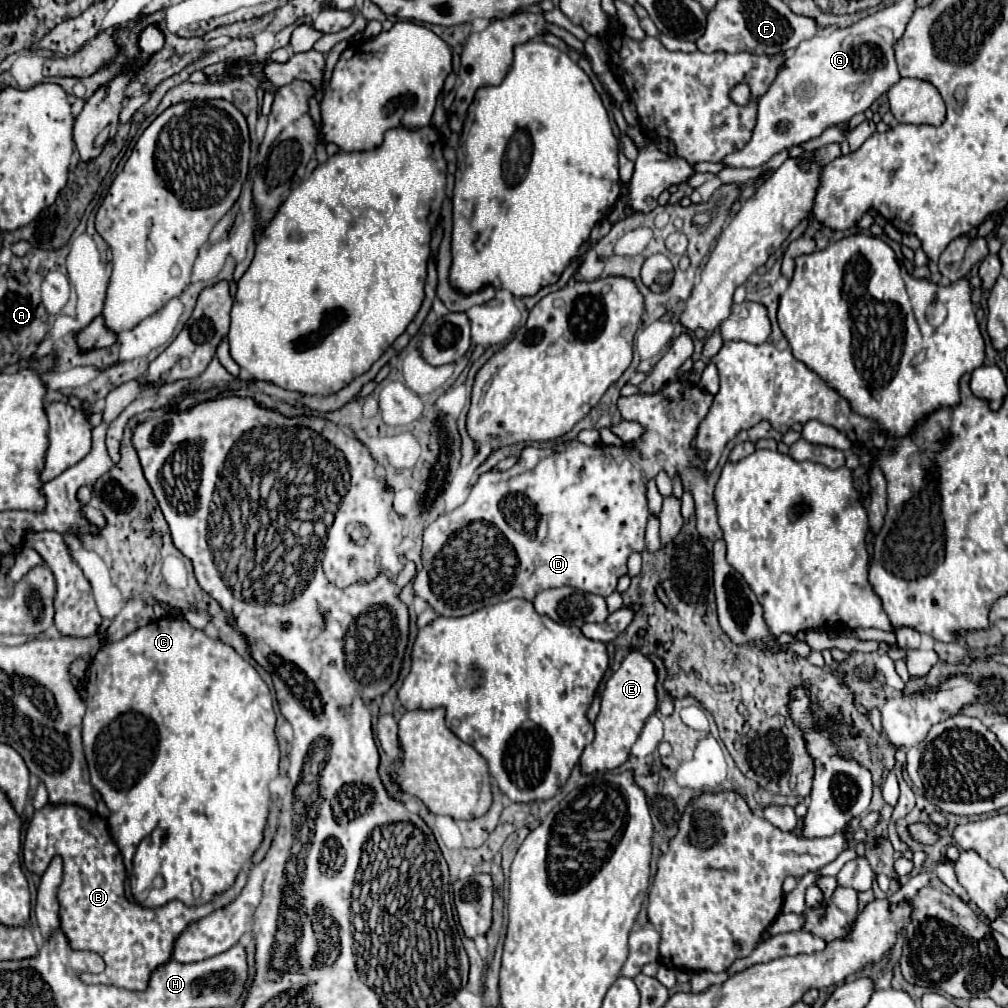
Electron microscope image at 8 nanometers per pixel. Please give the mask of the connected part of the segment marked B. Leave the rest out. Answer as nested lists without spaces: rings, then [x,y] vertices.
[[[47,804],[43,810],[37,810],[33,820],[29,822],[27,836],[22,844],[22,854],[23,863],[27,866],[27,870],[35,870],[35,872],[47,870],[53,856],[60,856],[64,861],[62,882],[57,890],[57,900],[61,906],[61,912],[59,912],[61,930],[65,932],[73,950],[91,950],[91,952],[97,952],[105,960],[105,970],[101,974],[81,972],[79,978],[85,984],[109,984],[109,986],[119,986],[119,988],[135,990],[135,992],[147,990],[151,972],[171,960],[177,936],[191,922],[199,922],[201,918],[213,914],[215,910],[229,906],[241,894],[241,890],[247,882],[247,870],[241,870],[235,884],[227,892],[223,892],[219,898],[215,898],[215,902],[209,902],[207,906],[187,908],[181,902],[169,902],[167,906],[155,908],[155,910],[141,908],[139,904],[129,902],[125,898],[125,876],[127,874],[125,874],[123,860],[119,856],[119,850],[117,850],[115,842],[111,840],[105,818],[99,818],[97,812],[89,812],[89,810],[75,806],[75,804],[65,804],[65,806],[63,804],[61,806]]]

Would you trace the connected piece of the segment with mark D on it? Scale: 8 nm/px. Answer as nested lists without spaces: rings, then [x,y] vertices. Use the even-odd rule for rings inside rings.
[[[673,380],[669,384],[665,384],[657,394],[653,396],[643,396],[643,394],[635,394],[629,398],[619,398],[617,408],[623,416],[623,420],[635,420],[639,424],[643,424],[647,428],[647,432],[643,434],[643,438],[639,442],[627,444],[623,448],[615,448],[615,446],[585,446],[581,442],[569,442],[567,446],[559,446],[555,448],[557,452],[553,452],[551,456],[547,456],[547,450],[541,448],[533,448],[527,446],[519,458],[519,462],[509,470],[509,472],[487,472],[483,474],[477,484],[471,488],[469,498],[465,500],[465,504],[461,504],[457,510],[447,512],[443,516],[439,516],[433,524],[429,524],[423,532],[423,552],[421,552],[421,560],[423,560],[423,568],[421,572],[417,572],[415,580],[413,580],[413,590],[415,596],[423,598],[425,602],[429,602],[429,606],[439,614],[439,616],[467,616],[475,610],[481,610],[485,606],[491,604],[499,604],[503,600],[511,600],[511,598],[523,598],[523,600],[533,600],[537,592],[547,590],[547,588],[559,588],[559,586],[575,586],[579,590],[591,592],[591,594],[599,594],[603,598],[607,598],[609,594],[615,592],[617,588],[617,580],[621,576],[627,574],[627,558],[631,552],[643,552],[645,550],[645,526],[647,526],[647,516],[649,516],[649,508],[647,508],[647,498],[645,498],[645,484],[649,478],[653,478],[659,470],[665,470],[669,476],[673,476],[675,472],[681,474],[683,486],[685,490],[693,492],[695,498],[695,514],[697,514],[697,530],[699,534],[703,534],[709,540],[719,540],[719,522],[717,522],[717,506],[715,506],[714,490],[719,480],[719,472],[717,468],[709,474],[709,478],[705,476],[705,468],[703,468],[703,458],[699,456],[699,450],[693,446],[693,440],[697,438],[699,426],[703,422],[703,418],[709,414],[709,408],[713,404],[713,396],[709,392],[701,392],[699,386],[691,384],[691,382],[681,382],[681,380]]]

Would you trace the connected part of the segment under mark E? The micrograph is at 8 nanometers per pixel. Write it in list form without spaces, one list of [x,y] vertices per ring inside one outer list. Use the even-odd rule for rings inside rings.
[[[631,652],[617,672],[611,674],[611,678],[605,682],[605,688],[601,692],[601,712],[595,720],[595,740],[583,750],[581,754],[581,774],[593,774],[593,772],[605,772],[619,768],[627,758],[629,750],[635,744],[647,716],[655,712],[657,696],[655,696],[655,666],[649,662],[647,656],[641,652]]]

